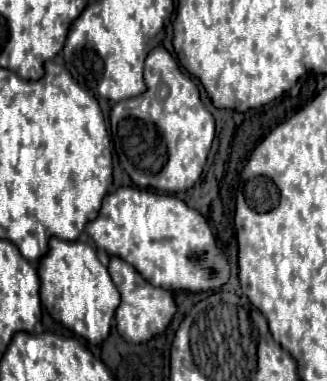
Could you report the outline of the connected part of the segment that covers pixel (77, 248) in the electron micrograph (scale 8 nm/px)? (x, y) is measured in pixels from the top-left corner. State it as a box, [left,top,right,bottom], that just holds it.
[38,237,120,345]

